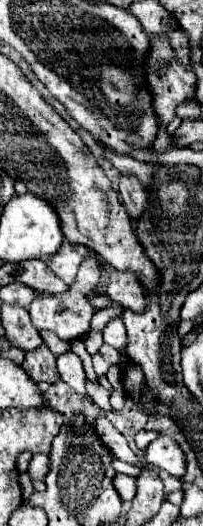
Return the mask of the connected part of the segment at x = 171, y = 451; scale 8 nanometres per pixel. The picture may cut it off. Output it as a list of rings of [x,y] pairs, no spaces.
[[[158,436],[154,442],[150,442],[148,448],[144,450],[144,460],[146,464],[166,470],[168,474],[178,476],[178,478],[184,476],[186,472],[184,454],[170,436]]]

